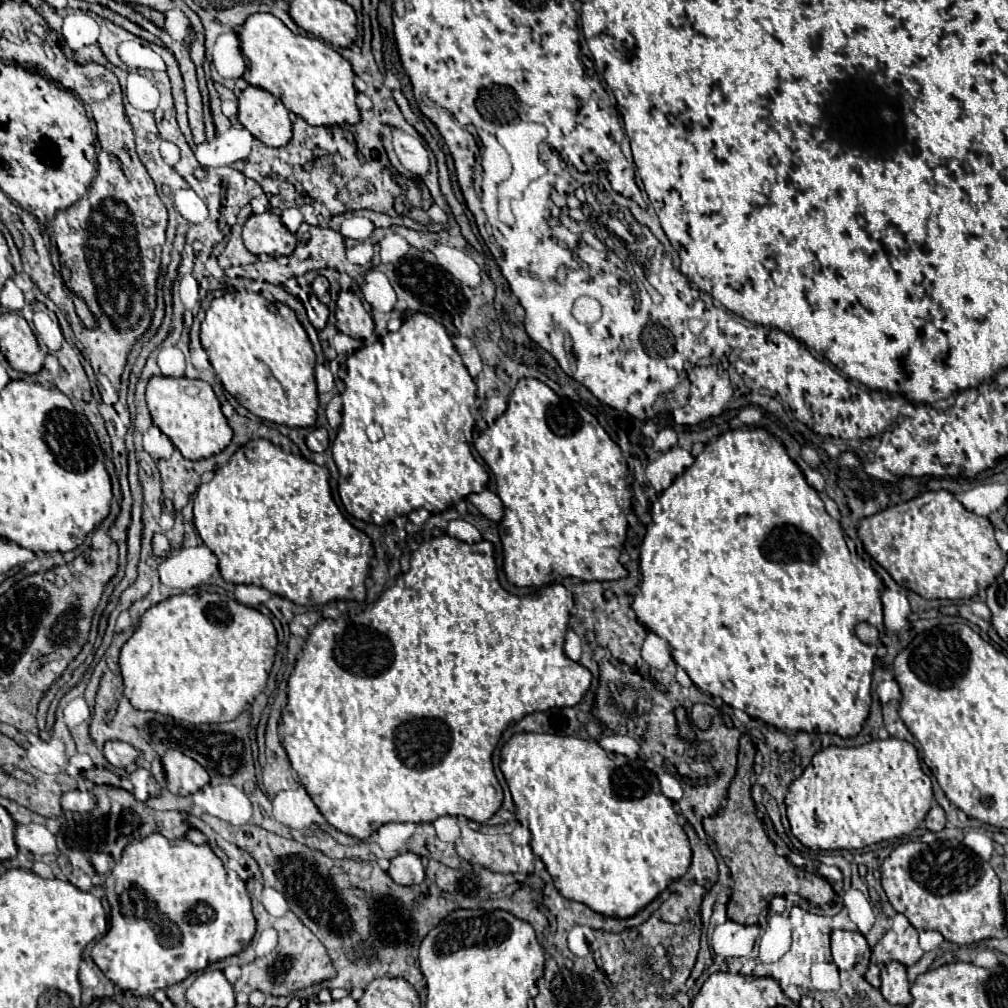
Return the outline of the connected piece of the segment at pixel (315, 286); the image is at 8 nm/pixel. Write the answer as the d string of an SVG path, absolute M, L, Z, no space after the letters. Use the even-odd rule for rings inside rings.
M317 276L311 283L312 292L315 292L315 296L324 304L328 305L331 300L329 293L330 284L327 282L325 276Z

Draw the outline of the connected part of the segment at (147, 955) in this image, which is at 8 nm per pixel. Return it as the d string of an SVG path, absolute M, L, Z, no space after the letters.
M149 834L139 842L127 844L105 888L113 894L117 904L113 904L109 930L93 946L91 958L115 986L131 990L135 996L151 996L155 990L165 990L221 958L239 954L249 946L255 934L255 916L251 912L251 898L245 890L245 882L235 872L233 880L229 878L223 862L209 844L195 846L185 838L167 840L161 834Z

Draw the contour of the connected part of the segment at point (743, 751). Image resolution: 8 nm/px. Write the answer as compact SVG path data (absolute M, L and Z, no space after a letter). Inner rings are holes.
M743 734L741 746L739 746L737 774L731 780L727 804L717 816L703 820L703 828L707 836L711 836L717 848L721 848L721 856L735 880L731 898L727 902L727 916L739 924L757 924L759 914L769 906L769 900L773 896L799 894L817 906L829 904L835 898L835 890L831 890L831 884L825 878L795 868L787 858L775 852L775 844L769 840L769 836L763 830L763 824L755 816L755 804L751 800L753 758L755 758L755 744L747 734Z

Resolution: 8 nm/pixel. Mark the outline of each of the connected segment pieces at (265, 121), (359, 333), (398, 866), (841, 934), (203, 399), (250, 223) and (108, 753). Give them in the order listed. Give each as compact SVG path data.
M249 86L239 92L237 118L257 140L273 148L285 146L293 136L289 110L263 88Z
M339 292L336 300L335 316L338 330L351 338L365 340L373 334L373 318L371 314L363 308L359 296L353 292Z
M403 852L391 860L389 876L401 886L413 886L425 880L425 868L417 854Z
M835 930L831 934L831 950L833 962L839 966L839 970L851 970L869 954L869 946L863 934L847 930Z
M155 376L147 384L147 406L153 422L165 436L169 436L169 440L187 460L203 460L215 456L231 442L233 430L221 412L221 404L213 388L203 380Z
M269 210L265 214L251 214L243 226L245 248L253 254L289 256L295 250L295 234L291 234L277 212Z
M107 742L103 752L105 752L105 758L115 768L129 768L137 760L137 756L139 756L139 750L135 750L127 742Z

